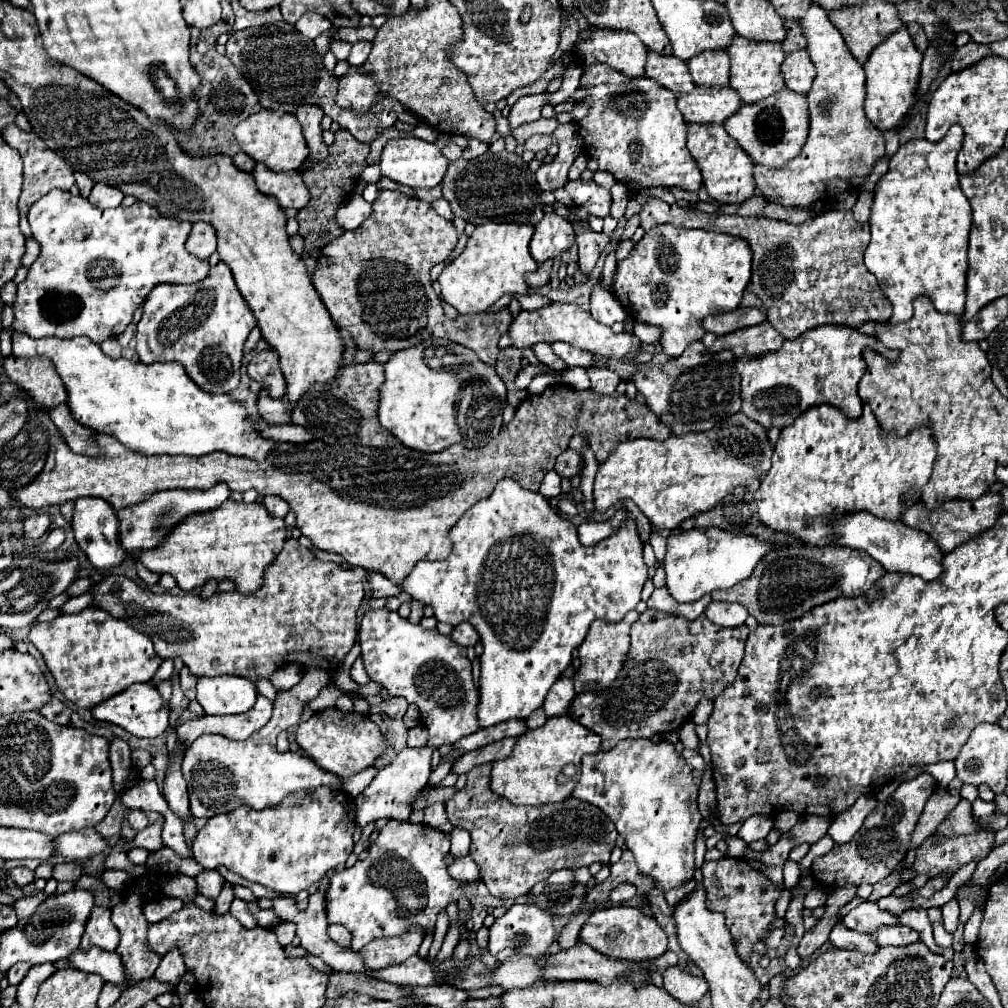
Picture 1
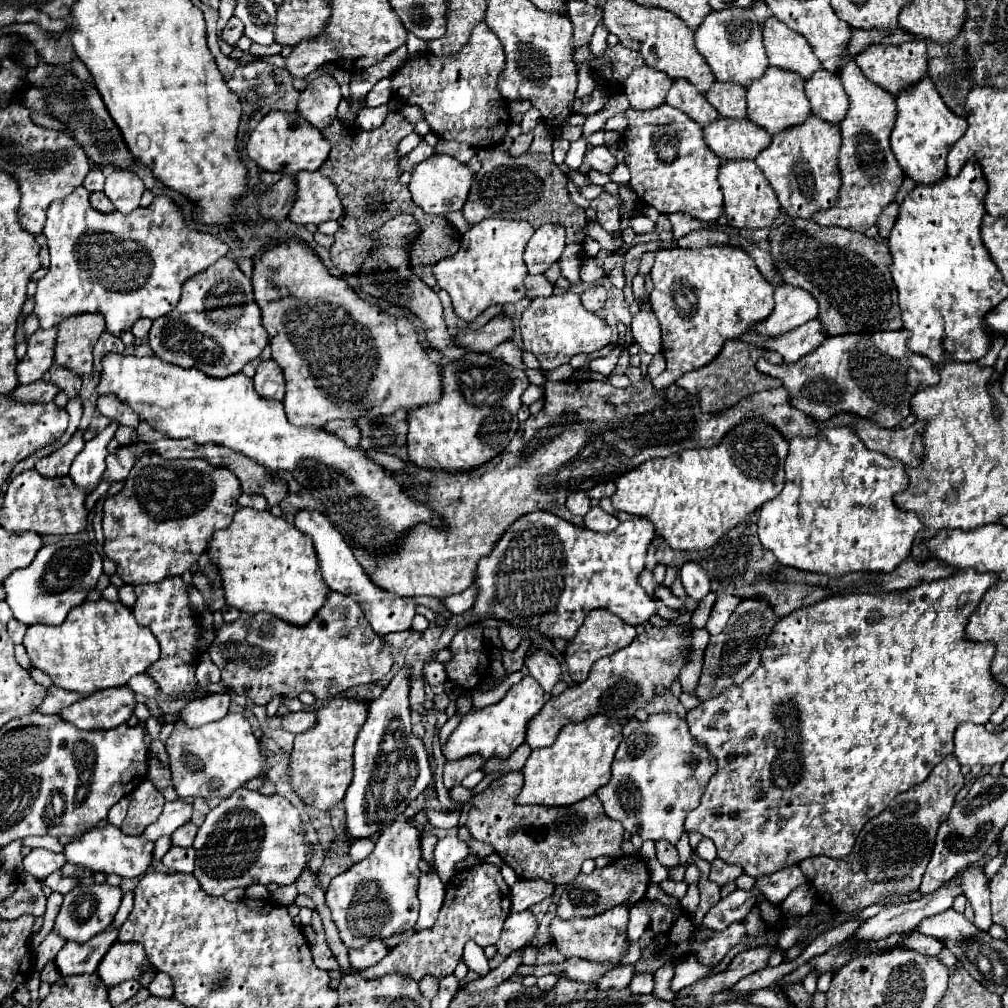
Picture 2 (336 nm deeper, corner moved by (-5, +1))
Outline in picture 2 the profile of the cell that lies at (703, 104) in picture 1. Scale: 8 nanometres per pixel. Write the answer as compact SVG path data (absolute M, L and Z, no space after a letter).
M716 118L704 126L704 140L718 158L754 158L770 142L770 134L748 118Z

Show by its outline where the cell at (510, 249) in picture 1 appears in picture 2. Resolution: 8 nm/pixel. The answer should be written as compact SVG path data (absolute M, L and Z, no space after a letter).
M486 218L462 236L460 250L454 256L434 264L432 272L438 286L450 294L458 318L472 322L492 304L510 304L526 296L524 276L528 274L528 268L522 256L532 234L534 228L528 222Z

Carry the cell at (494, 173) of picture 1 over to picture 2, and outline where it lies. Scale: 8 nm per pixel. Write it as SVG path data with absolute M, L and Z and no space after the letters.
M540 122L534 128L534 142L522 156L510 156L494 148L478 150L476 156L482 162L480 172L472 180L470 194L462 206L462 214L468 224L478 224L484 218L526 220L538 228L538 220L562 224L568 234L568 244L576 244L574 232L586 226L584 208L578 208L566 190L566 174L552 162L552 134L550 128Z

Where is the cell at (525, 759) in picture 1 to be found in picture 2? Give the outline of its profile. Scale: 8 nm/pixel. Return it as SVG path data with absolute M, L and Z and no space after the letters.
M592 716L576 724L566 724L556 742L548 748L532 750L522 774L524 788L520 790L518 804L540 806L570 806L586 796L592 796L606 780L610 780L610 764L622 740L622 724L606 716Z

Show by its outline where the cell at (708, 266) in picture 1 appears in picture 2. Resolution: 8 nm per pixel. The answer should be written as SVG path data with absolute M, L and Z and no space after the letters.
M714 244L698 250L678 246L658 250L650 278L654 282L654 290L648 300L662 328L662 354L666 358L666 370L652 380L654 388L658 390L668 388L682 374L708 364L722 350L722 344L728 338L738 338L740 334L750 330L752 324L764 320L764 316L770 316L774 308L774 286L764 280L764 276L758 272L754 260L744 248L730 244Z

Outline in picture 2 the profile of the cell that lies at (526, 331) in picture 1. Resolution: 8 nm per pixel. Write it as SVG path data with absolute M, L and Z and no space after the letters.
M564 290L548 298L532 300L520 318L520 338L524 350L538 358L542 370L554 370L562 364L568 364L570 358L580 352L590 354L604 348L610 342L610 326L600 316L586 310L576 292Z

